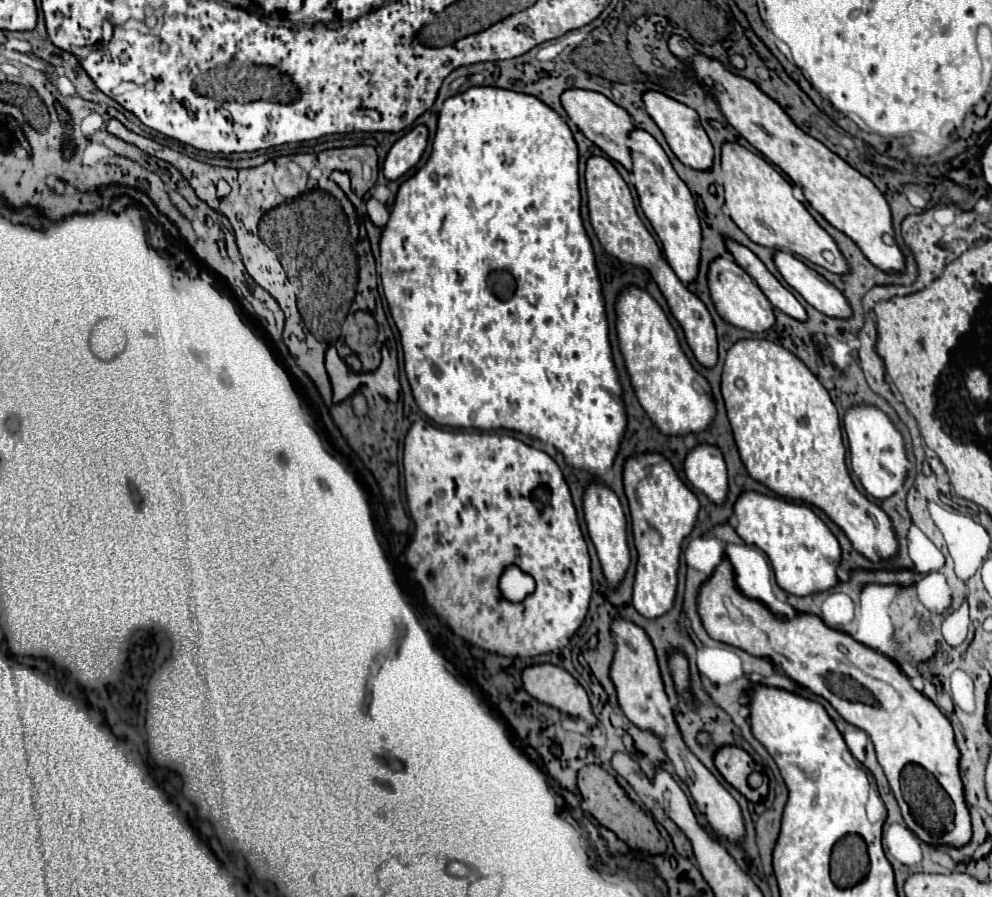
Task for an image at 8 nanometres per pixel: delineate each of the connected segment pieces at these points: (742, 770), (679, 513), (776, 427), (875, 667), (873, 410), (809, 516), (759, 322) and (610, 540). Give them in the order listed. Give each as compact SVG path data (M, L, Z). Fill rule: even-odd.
M723 745L717 753L715 753L715 767L717 771L725 777L727 783L731 783L741 795L745 797L759 797L757 791L751 791L747 787L747 775L751 773L751 757L733 745Z
M651 451L625 459L623 485L629 501L633 539L637 549L633 607L639 615L653 619L673 607L681 543L695 525L699 501L677 477L673 465L663 455Z
M741 339L729 351L723 365L721 393L727 407L727 417L735 435L735 443L739 447L739 455L749 475L767 485L781 497L787 499L803 499L815 507L819 507L827 517L839 525L849 537L855 551L865 555L871 561L889 559L897 553L897 539L891 525L891 519L883 509L871 503L851 481L851 475L845 465L845 445L841 435L839 413L827 393L827 389L819 383L819 379L805 367L801 359L797 359L785 347L767 341L767 339Z
M727 557L717 565L713 575L701 583L697 595L697 613L711 639L781 665L789 679L827 699L847 723L859 727L871 737L877 751L877 761L883 767L887 781L899 801L903 819L919 839L931 845L953 843L959 847L969 843L971 821L959 779L959 749L955 747L953 727L931 699L911 687L907 675L899 671L893 659L855 641L847 633L827 627L817 615L797 613L791 619L779 617L763 603L747 599L735 585L733 569ZM725 597L735 609L725 605ZM733 611L741 615L735 619ZM831 673L847 675L861 683L873 695L875 705L847 701L835 695L825 683L825 677Z
M857 405L845 413L843 425L849 439L851 465L855 475L861 479L865 491L875 499L885 499L897 493L907 475L907 457L905 457L903 437L895 429L891 419L877 407Z
M743 491L733 505L733 513L737 517L737 535L747 545L755 545L767 553L781 589L791 595L811 595L827 591L837 583L835 567L841 559L841 547L829 527L807 505Z
M729 257L713 259L709 265L707 283L709 283L709 293L711 293L711 299L717 307L717 313L729 325L735 325L735 327L751 331L751 333L763 333L775 323L773 305L763 295L759 285L733 259L729 259Z
M589 483L583 493L583 513L585 513L587 531L589 531L589 537L595 545L595 549L597 549L603 573L605 573L609 585L617 587L629 567L629 561L631 561L629 547L627 547L627 521L625 521L625 513L621 509L621 503L609 487Z

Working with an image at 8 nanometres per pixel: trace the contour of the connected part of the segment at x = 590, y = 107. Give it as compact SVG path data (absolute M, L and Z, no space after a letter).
M567 89L561 95L561 103L569 115L569 119L583 131L587 139L591 139L597 147L605 151L607 157L619 161L625 165L625 169L631 171L631 159L629 159L629 147L627 147L627 135L633 129L629 113L615 105L611 99L607 99L603 93L587 91L587 89Z

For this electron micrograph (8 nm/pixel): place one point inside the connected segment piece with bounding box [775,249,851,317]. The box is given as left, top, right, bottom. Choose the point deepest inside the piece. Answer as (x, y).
(816, 290)

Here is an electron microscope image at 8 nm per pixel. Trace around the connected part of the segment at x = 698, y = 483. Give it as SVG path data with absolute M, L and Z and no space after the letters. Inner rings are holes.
M697 445L685 457L685 475L691 485L703 491L713 503L723 503L727 495L725 461L715 445Z

